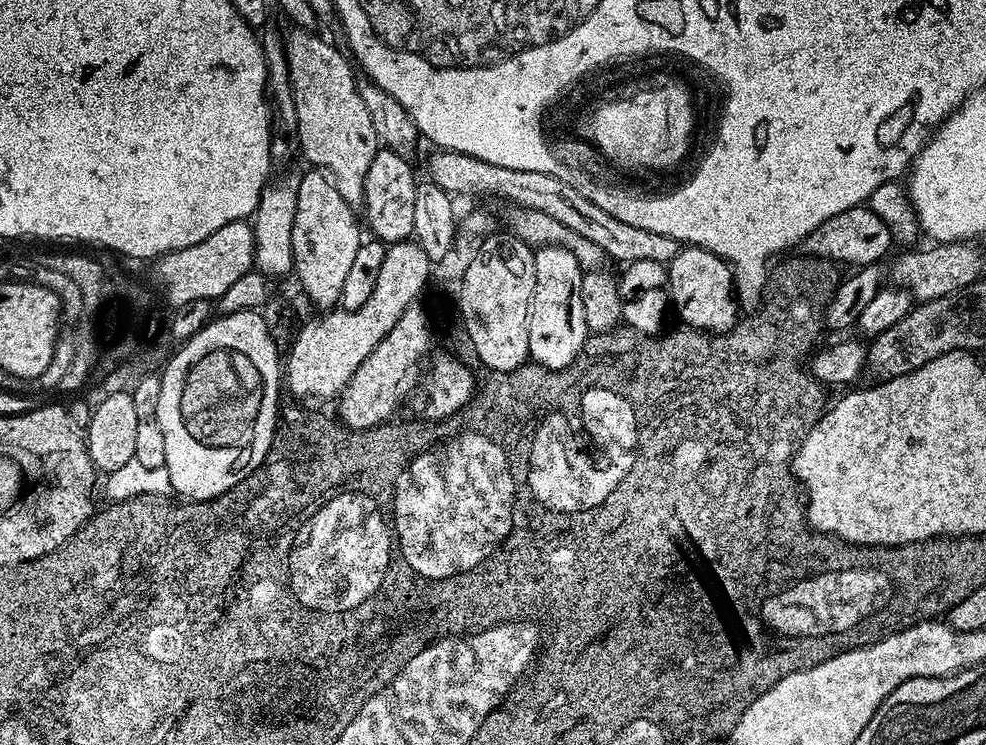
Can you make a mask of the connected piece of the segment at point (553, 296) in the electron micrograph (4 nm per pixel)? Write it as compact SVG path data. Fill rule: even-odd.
M558 246L535 249L534 294L530 302L528 325L530 326L530 346L528 355L543 368L557 372L568 368L581 352L590 336L586 317L582 310L582 278L585 269L570 250Z

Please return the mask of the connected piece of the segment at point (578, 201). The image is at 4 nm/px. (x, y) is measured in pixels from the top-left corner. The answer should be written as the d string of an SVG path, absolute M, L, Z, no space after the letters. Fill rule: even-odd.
M447 150L433 151L428 160L427 179L446 190L449 196L501 196L512 206L542 210L542 214L550 214L554 222L562 222L566 230L574 230L589 242L594 242L603 250L609 261L617 260L620 266L634 262L658 262L669 264L681 250L681 243L674 238L666 238L662 234L654 234L651 230L642 230L638 226L626 226L619 218L606 214L590 198L582 198L574 186L566 186L562 178L554 178L550 174L538 174L534 170L510 170L506 166L494 166L490 162L482 162L473 156L461 152Z

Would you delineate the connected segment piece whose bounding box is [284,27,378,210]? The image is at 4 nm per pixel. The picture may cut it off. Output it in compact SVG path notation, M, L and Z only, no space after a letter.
M293 27L291 31L292 33L284 40L284 54L288 59L288 73L296 107L296 139L299 155L304 155L312 163L309 165L313 169L327 175L338 190L338 194L342 194L344 201L353 210L363 209L366 204L364 175L366 170L370 170L370 162L374 162L378 141L374 122L370 122L370 110L366 110L366 102L362 102L357 77L352 77L353 61L343 51L340 53L330 41L315 36L317 34L315 31L300 27Z

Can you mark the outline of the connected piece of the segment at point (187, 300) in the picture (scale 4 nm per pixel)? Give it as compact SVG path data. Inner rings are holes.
M248 220L230 222L222 230L214 230L210 238L202 238L189 248L165 252L159 257L160 288L164 296L179 310L199 300L216 302L237 282L238 278L253 271L255 265L255 234Z

